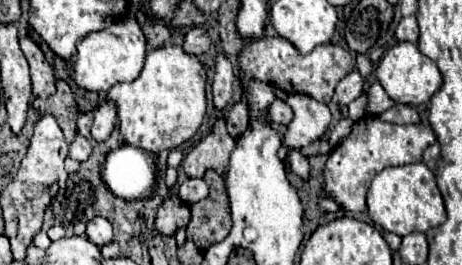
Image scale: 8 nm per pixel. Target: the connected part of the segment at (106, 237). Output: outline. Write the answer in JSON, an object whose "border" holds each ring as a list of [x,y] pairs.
{"border":[[[94,217],[94,219],[90,219],[90,221],[86,223],[86,237],[88,237],[94,245],[98,245],[98,247],[108,245],[108,243],[112,241],[112,225],[110,225],[110,221],[104,219],[104,217]]]}

